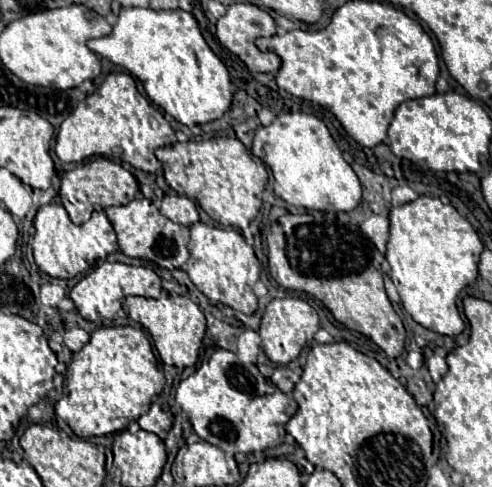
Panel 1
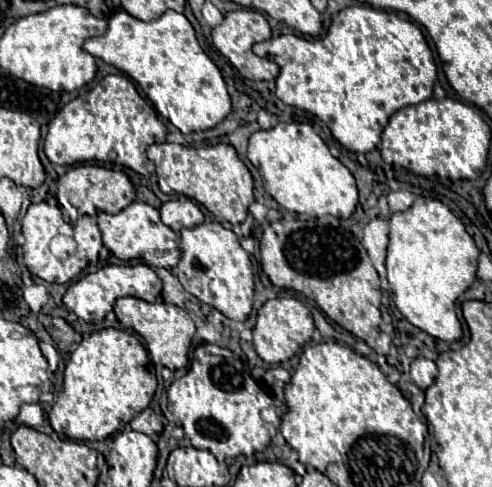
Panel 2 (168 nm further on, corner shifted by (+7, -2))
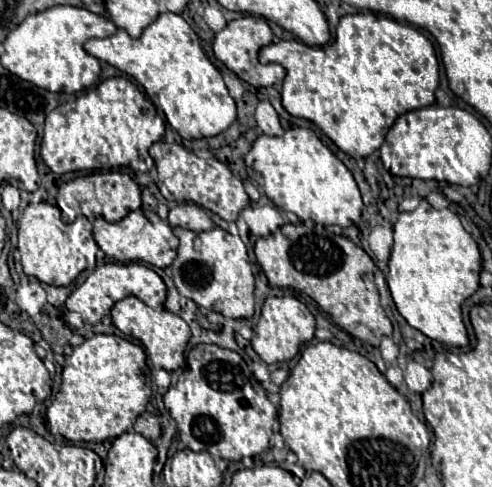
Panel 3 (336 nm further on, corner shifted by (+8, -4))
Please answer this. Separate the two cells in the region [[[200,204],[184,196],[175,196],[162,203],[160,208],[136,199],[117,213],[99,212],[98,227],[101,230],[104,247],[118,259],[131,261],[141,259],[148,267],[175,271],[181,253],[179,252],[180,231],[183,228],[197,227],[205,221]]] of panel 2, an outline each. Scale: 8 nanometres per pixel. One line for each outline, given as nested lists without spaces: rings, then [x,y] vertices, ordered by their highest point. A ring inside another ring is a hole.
[[[175,196],[158,208],[160,218],[167,227],[180,232],[183,228],[197,227],[205,221],[200,204],[184,196]]]
[[[136,199],[117,213],[99,212],[98,227],[101,230],[104,247],[118,259],[131,261],[141,259],[148,267],[175,271],[181,253],[179,252],[180,232],[173,231],[161,221],[158,208]]]

